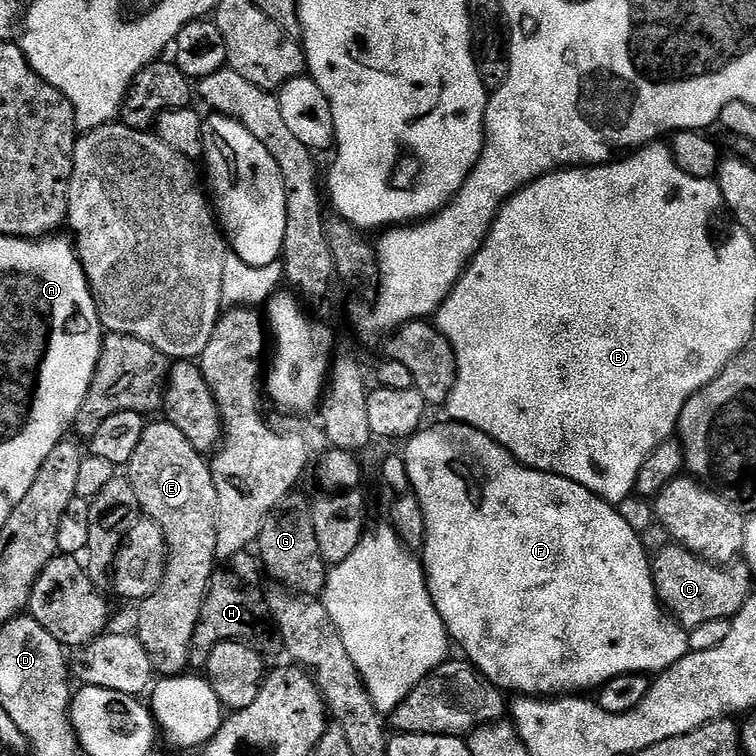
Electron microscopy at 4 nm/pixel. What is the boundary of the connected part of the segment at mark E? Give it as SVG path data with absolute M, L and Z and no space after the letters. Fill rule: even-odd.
M160 418L157 424L145 423L142 442L138 442L138 450L134 450L134 458L126 466L126 478L134 486L141 513L164 531L168 543L168 566L164 577L154 594L139 601L137 608L140 609L134 612L134 632L142 646L146 646L146 654L150 654L153 673L161 677L182 676L189 671L188 659L194 630L206 602L212 573L218 568L218 490L214 490L212 469L205 453L194 450L194 446L190 446L190 438L186 438L178 426L164 418Z

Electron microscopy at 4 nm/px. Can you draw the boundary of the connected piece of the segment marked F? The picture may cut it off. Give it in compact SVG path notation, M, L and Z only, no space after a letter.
M455 422L436 424L433 428L421 427L415 436L403 445L402 455L406 474L412 483L411 491L421 504L425 515L425 542L422 549L424 573L428 575L430 598L448 627L448 635L461 648L469 664L478 669L489 682L496 684L508 694L555 698L565 694L580 694L583 688L598 690L610 678L622 674L659 674L688 655L688 632L681 628L656 599L656 587L652 581L650 556L644 552L641 533L632 529L632 524L620 513L619 507L607 500L601 500L586 486L570 482L558 474L527 468L520 460L515 460L494 438Z

